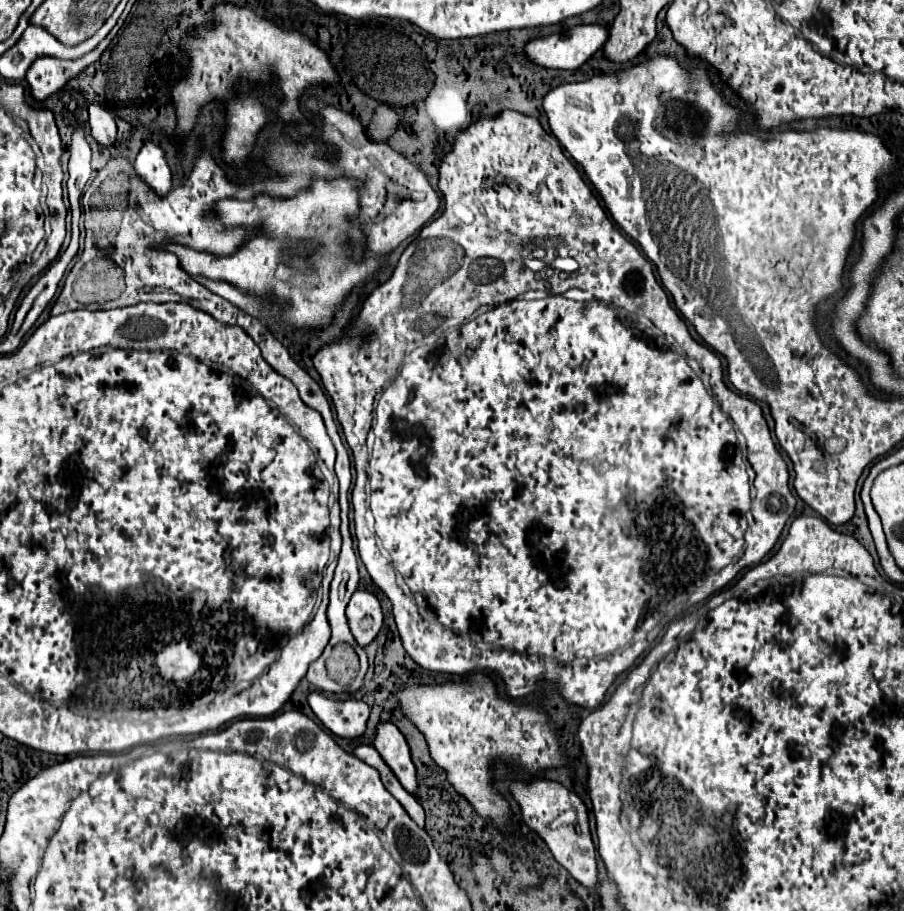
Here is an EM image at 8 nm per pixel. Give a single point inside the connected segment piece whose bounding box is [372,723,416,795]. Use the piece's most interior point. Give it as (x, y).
(389, 742)

